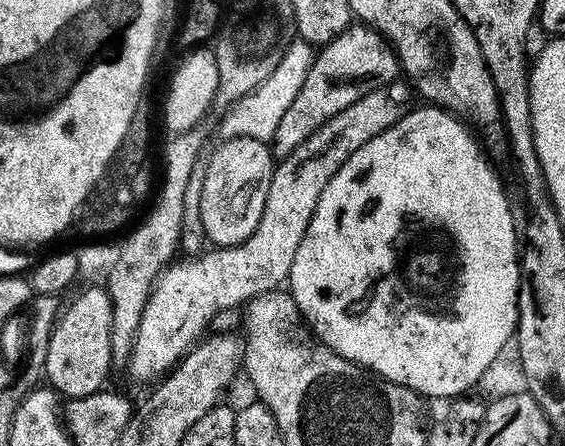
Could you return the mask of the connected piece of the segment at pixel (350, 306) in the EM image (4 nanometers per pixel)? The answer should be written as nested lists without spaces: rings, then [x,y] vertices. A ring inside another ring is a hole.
[[[416,105],[408,109],[397,120],[397,124],[373,136],[369,144],[361,144],[361,148],[357,148],[357,152],[345,160],[333,180],[325,184],[317,200],[313,220],[309,220],[305,240],[301,240],[301,248],[297,248],[297,256],[293,260],[289,293],[295,298],[312,335],[345,360],[355,362],[380,378],[408,386],[416,394],[428,399],[454,400],[466,395],[470,391],[467,389],[478,383],[482,372],[492,363],[505,342],[516,337],[521,250],[519,246],[515,247],[515,218],[511,215],[511,202],[503,191],[503,182],[499,179],[498,172],[491,167],[492,159],[485,153],[472,127],[442,106],[419,105],[423,106]]]

